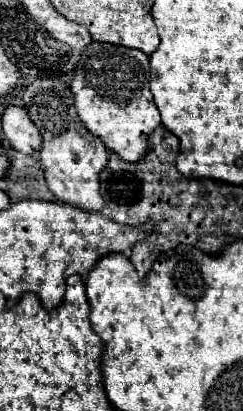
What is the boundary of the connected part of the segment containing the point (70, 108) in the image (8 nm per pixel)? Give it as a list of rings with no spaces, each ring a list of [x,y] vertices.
[[[40,78],[24,88],[22,102],[30,112],[34,126],[42,134],[42,148],[38,154],[48,188],[62,202],[74,204],[82,210],[100,212],[104,208],[104,200],[100,196],[98,176],[108,162],[108,148],[104,148],[92,132],[84,130],[84,124],[80,124],[70,88],[62,78]]]

